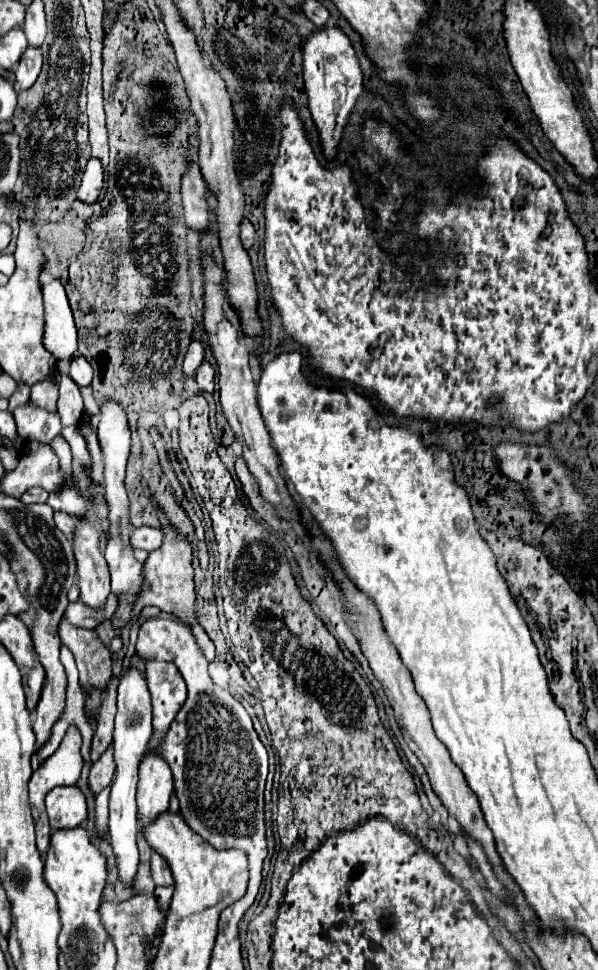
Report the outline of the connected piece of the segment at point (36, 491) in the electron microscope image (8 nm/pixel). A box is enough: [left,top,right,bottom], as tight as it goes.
[20,488,48,504]

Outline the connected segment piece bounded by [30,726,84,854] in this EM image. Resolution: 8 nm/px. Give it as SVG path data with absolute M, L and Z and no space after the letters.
M70 726L62 744L58 746L58 750L46 758L38 770L34 770L32 778L30 778L30 808L32 808L32 818L34 818L34 826L36 826L36 844L38 844L38 850L44 854L46 848L48 848L48 842L50 842L51 828L49 824L49 818L45 809L44 798L46 794L56 788L56 786L70 786L70 784L76 784L78 778L80 778L80 772L82 772L82 754L80 754L80 746L82 746L82 736L80 736L80 730L76 726Z

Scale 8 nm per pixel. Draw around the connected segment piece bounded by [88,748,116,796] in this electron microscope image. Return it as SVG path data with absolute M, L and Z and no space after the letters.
M108 748L102 754L102 758L92 766L90 776L88 776L88 786L90 786L94 796L112 782L114 770L116 770L116 764L114 764L114 758L112 758L112 748Z

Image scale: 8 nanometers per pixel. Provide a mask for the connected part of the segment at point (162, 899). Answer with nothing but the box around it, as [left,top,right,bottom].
[154,886,174,912]

